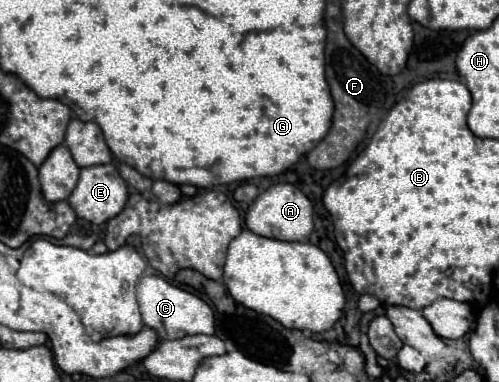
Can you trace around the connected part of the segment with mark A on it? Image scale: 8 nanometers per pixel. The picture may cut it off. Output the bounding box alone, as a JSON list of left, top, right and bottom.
[245,184,313,242]

